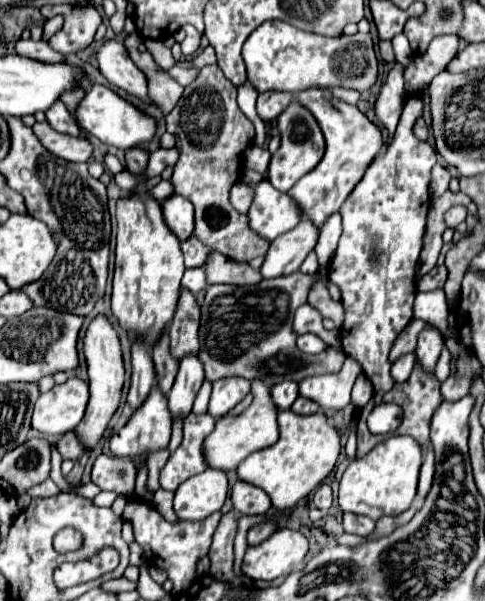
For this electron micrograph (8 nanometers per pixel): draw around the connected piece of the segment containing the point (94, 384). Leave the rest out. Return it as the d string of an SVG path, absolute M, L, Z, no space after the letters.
M98 315L92 319L92 323L86 331L86 337L84 337L84 355L86 355L88 377L90 377L90 381L88 381L90 383L90 403L88 403L82 423L78 423L74 433L76 433L78 441L82 443L82 447L86 451L92 451L98 445L98 441L102 439L112 415L116 413L116 409L120 405L122 385L124 385L124 365L122 365L118 333L106 317Z

